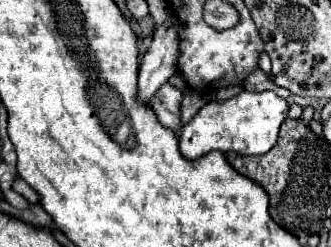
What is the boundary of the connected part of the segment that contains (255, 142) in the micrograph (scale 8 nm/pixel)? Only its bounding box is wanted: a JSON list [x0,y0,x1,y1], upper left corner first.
[179,91,289,161]

